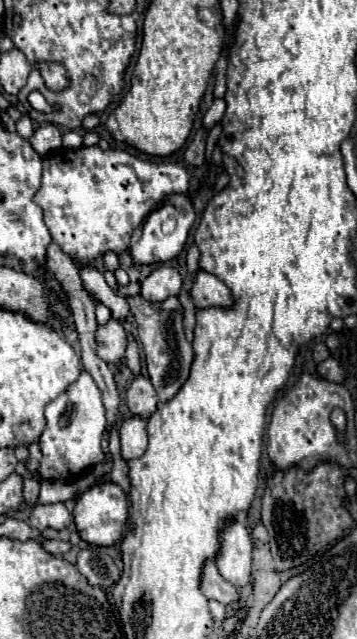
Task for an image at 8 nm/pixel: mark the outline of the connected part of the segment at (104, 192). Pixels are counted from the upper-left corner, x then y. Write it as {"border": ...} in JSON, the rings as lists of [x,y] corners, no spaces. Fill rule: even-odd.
{"border":[[[99,146],[79,148],[79,150],[61,150],[53,156],[43,158],[43,180],[41,188],[35,194],[35,204],[41,206],[45,212],[47,228],[55,244],[59,244],[73,260],[81,264],[89,264],[97,256],[103,256],[107,250],[121,254],[129,248],[131,232],[143,224],[149,212],[155,210],[169,194],[175,192],[189,192],[191,172],[183,164],[171,162],[149,162],[139,160],[123,150],[101,150]]]}

